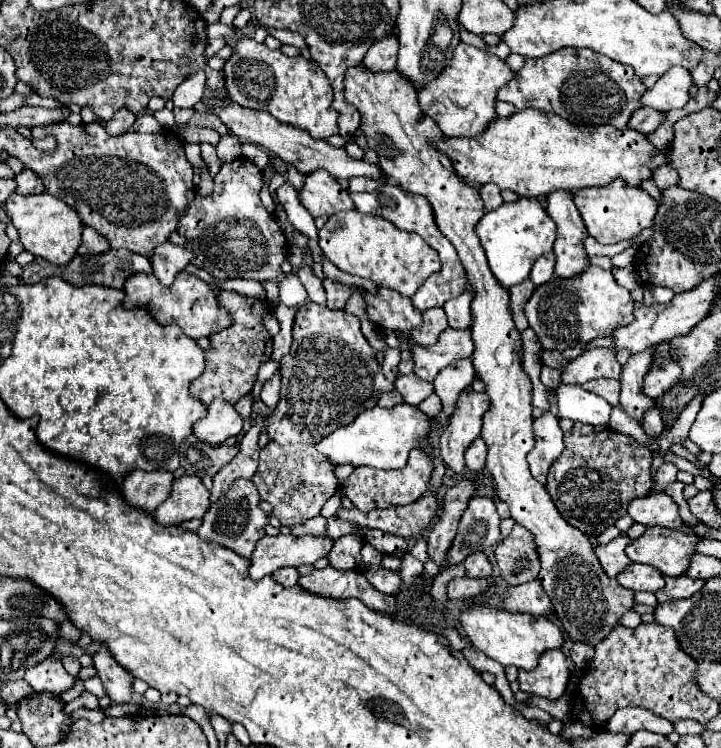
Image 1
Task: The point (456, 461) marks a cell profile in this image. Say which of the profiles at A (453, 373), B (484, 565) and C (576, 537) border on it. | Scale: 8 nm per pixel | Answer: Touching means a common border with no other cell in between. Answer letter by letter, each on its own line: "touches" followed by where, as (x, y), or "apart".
A: touches (453, 409)
B: apart
C: touches (485, 412)

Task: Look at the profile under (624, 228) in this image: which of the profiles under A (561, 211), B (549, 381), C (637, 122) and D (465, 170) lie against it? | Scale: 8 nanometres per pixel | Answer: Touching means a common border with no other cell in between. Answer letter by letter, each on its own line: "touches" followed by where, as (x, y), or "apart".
A: touches (579, 213)
B: apart
C: apart
D: touches (609, 183)

